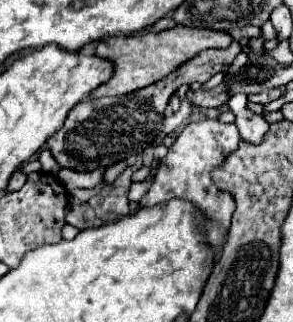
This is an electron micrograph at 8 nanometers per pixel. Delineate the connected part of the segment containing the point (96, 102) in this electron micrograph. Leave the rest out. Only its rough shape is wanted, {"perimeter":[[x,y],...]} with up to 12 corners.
{"perimeter":[[206,49],[122,97],[80,101],[48,139],[60,167],[106,167],[154,143],[170,95],[242,51]]}

